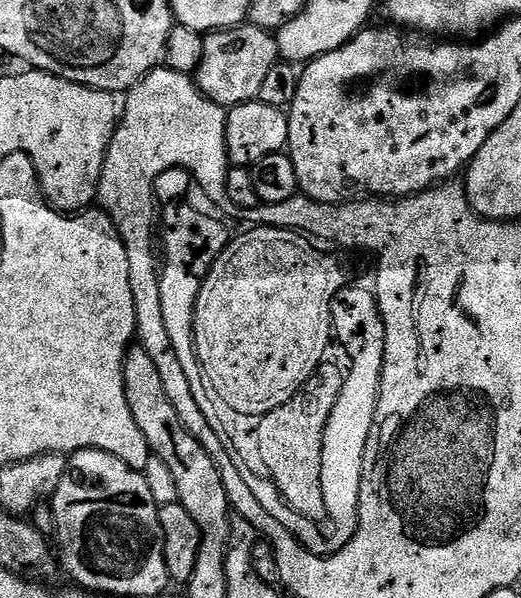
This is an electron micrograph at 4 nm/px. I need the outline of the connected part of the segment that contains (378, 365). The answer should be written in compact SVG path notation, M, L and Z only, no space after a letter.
M327 352L318 359L316 372L324 368L336 370L340 376L340 390L336 400L326 416L322 426L322 444L324 448L324 516L328 522L328 535L319 535L314 526L307 521L300 521L292 512L287 512L276 496L274 487L262 481L258 468L242 466L242 460L232 460L242 474L242 482L246 482L253 491L254 498L261 503L266 514L282 524L284 529L295 534L301 544L319 555L329 555L342 549L352 540L357 528L357 512L360 509L362 466L366 454L366 442L370 438L370 430L376 413L376 399L380 396L380 375L384 369L384 360L354 360L353 358L338 358L338 352Z

